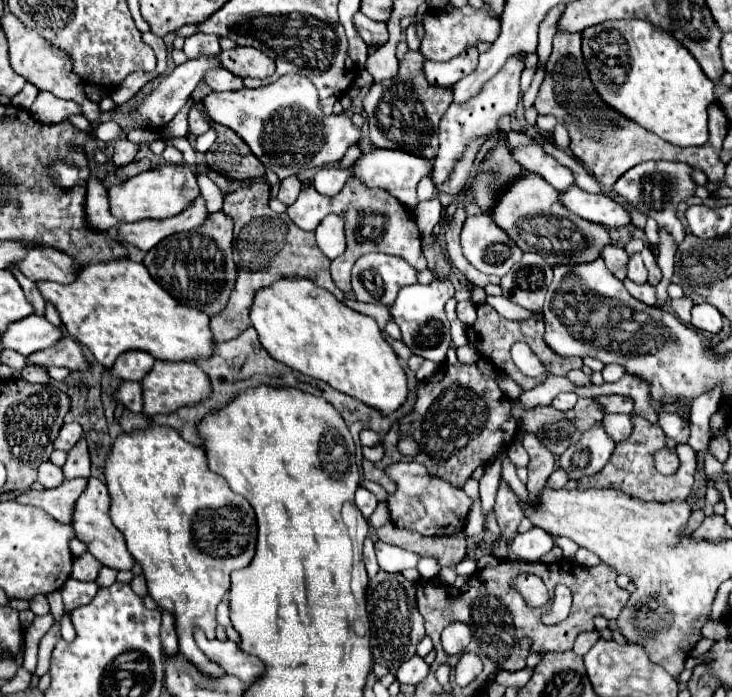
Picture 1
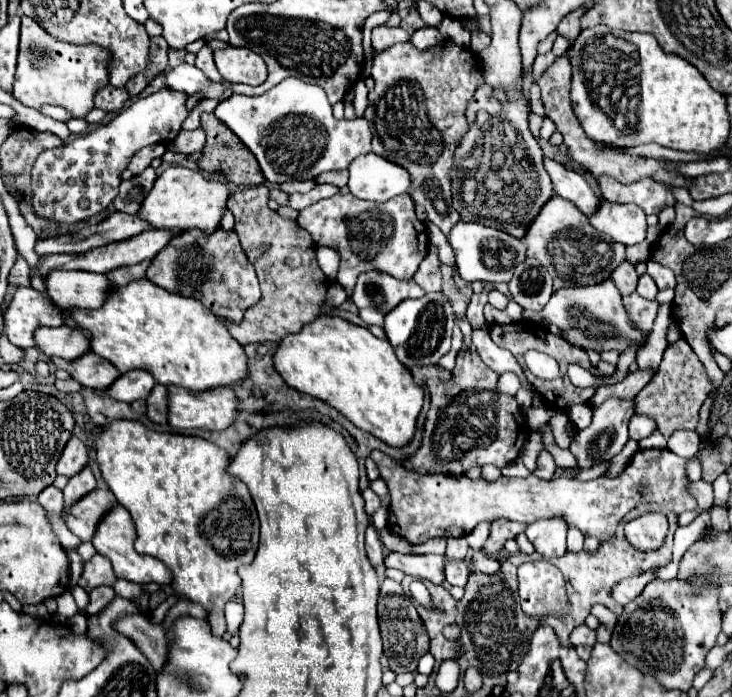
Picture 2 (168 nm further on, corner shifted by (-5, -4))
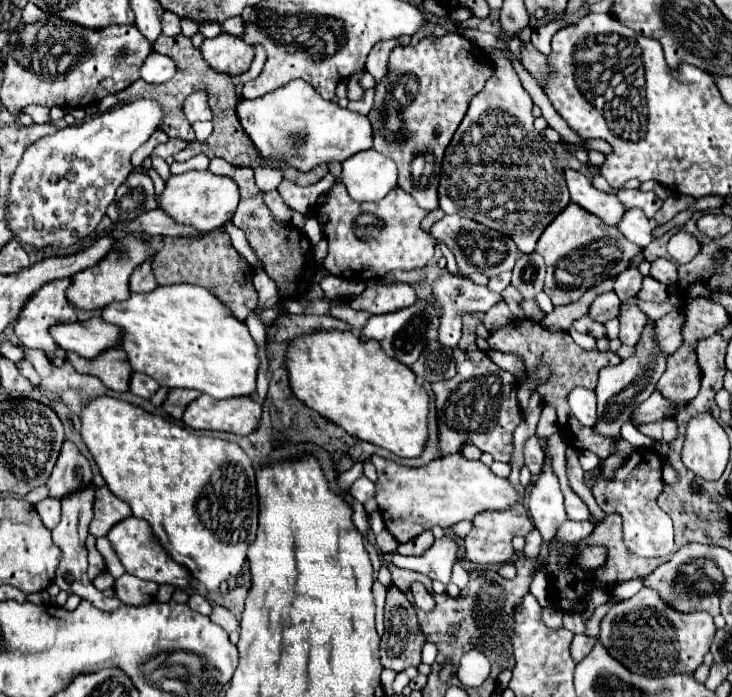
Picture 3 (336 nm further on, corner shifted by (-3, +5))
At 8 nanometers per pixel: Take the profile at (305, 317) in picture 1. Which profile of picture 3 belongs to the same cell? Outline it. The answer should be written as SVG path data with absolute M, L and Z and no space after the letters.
M317 332L301 336L287 348L287 370L291 378L293 394L319 416L335 426L341 426L349 436L381 446L399 458L419 458L425 450L429 426L429 394L423 386L417 386L417 378L405 364L391 360L375 340L363 342L351 332Z

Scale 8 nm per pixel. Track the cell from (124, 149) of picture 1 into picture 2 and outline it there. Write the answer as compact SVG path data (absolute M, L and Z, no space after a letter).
M157 143L157 145L147 145L147 147L139 149L139 151L131 157L127 169L133 171L135 175L139 175L145 167L151 165L151 161L153 161L155 157L161 157L163 153L165 153L165 145L161 145L161 143Z

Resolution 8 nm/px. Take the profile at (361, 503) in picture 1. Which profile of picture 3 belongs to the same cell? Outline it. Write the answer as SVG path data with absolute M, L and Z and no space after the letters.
M361 476L361 478L357 478L357 480L351 484L349 494L351 494L355 500L359 500L359 502L367 502L369 498L375 496L375 484L373 484L369 478Z

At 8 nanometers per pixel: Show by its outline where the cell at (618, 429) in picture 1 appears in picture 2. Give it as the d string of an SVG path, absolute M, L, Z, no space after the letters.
M633 415L631 421L629 421L629 437L635 439L635 441L641 441L645 437L649 437L655 429L655 421L649 419L649 417L643 417L643 415Z

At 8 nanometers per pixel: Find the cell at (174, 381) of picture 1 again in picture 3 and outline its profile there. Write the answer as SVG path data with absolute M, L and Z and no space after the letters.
M201 394L183 414L183 422L193 430L217 430L247 436L259 428L261 406L251 398L215 400Z

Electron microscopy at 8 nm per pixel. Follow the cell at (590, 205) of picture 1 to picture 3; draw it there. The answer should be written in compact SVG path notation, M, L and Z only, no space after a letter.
M637 208L627 210L617 228L619 228L619 232L623 232L623 236L627 240L631 240L633 244L637 244L641 248L649 246L649 242L651 242L653 228L649 224L649 218L643 212L637 212Z

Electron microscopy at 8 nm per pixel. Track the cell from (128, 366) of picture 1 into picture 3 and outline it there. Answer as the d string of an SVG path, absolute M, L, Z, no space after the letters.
M135 372L133 378L131 378L129 390L131 390L133 394L141 396L141 398L151 398L151 396L159 390L159 384L155 384L155 380L151 380L149 376L143 376L143 374Z

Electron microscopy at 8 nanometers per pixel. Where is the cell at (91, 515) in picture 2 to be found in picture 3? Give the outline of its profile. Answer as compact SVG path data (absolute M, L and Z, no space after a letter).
M101 486L95 490L95 518L89 526L89 534L95 538L107 536L107 532L121 520L133 516L127 502L119 500L107 486Z

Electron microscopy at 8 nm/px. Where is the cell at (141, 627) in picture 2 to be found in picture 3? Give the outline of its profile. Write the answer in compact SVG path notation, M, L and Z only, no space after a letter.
M95 486L91 488L83 488L83 492L77 492L75 496L67 496L67 500L63 500L63 516L59 526L53 530L53 542L61 548L63 556L59 562L59 568L55 572L55 584L65 590L65 592L73 592L77 596L81 596L83 600L89 600L93 606L97 606L99 610L115 610L117 606L121 606L121 600L115 598L107 598L103 596L103 592L99 592L93 582L87 578L87 548L85 548L85 538L89 534L89 522L93 518L93 492Z

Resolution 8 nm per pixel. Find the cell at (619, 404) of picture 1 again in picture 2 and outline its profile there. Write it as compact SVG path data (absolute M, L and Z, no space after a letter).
M675 341L667 347L661 367L657 375L653 375L653 381L637 393L635 401L635 413L641 413L645 417L651 417L657 428L665 437L671 437L677 429L695 429L699 421L699 409L705 403L705 399L711 395L715 385L711 383L709 375L701 371L701 361L693 353L687 341Z

